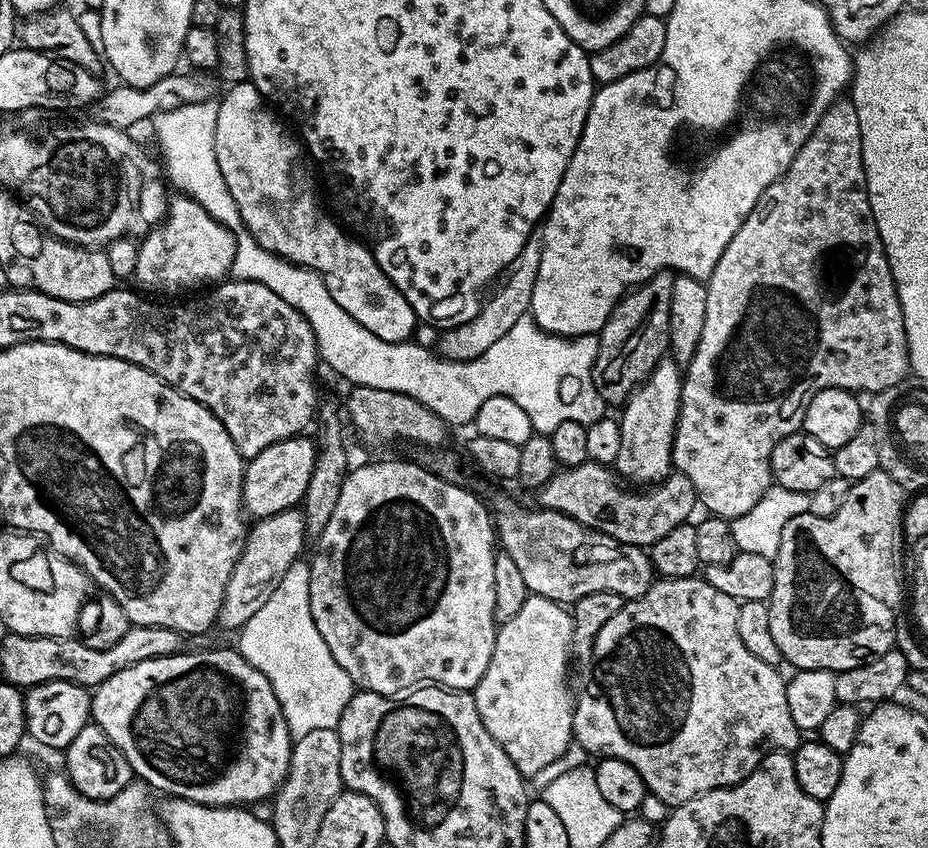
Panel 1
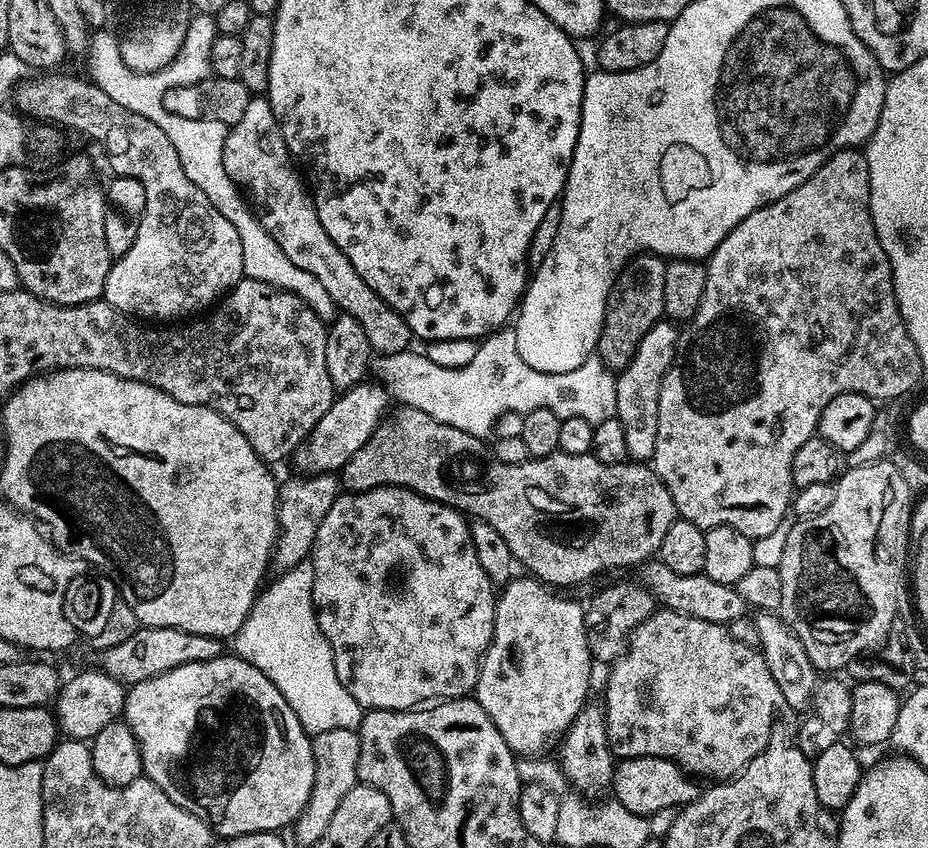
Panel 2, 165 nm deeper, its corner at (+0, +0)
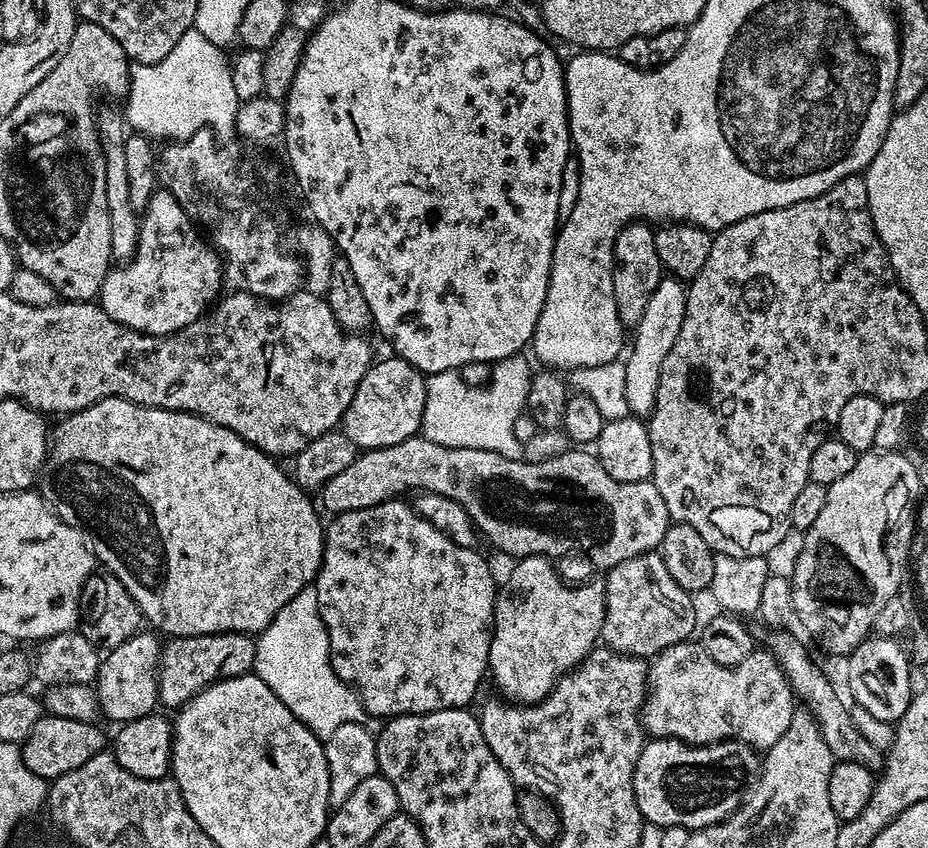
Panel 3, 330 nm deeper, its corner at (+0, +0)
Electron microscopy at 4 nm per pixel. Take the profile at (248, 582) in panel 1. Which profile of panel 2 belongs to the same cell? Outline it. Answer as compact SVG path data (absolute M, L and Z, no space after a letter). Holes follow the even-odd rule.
M322 472L317 476L307 474L292 474L288 481L281 483L278 488L280 507L278 509L278 535L274 549L274 564L277 569L287 570L296 564L305 563L311 557L312 547L318 534L318 526L322 526L322 518L326 518L330 506L334 506L337 496L341 495L342 484L331 472Z

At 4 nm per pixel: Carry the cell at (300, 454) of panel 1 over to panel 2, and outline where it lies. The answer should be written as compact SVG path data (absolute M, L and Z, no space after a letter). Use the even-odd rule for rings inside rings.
M363 382L355 385L347 392L339 393L333 399L330 410L322 414L318 426L296 447L294 461L295 471L300 474L317 476L322 472L339 473L366 446L366 442L374 434L390 408L390 396L379 383ZM389 404L389 405L388 405Z

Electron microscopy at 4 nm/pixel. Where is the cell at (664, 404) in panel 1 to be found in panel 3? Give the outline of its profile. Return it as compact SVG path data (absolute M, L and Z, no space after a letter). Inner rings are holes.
M662 278L650 294L650 302L646 302L646 310L642 313L642 322L638 322L634 329L634 335L631 337L630 347L627 349L626 357L622 367L626 370L626 406L629 413L637 418L647 418L651 416L656 408L656 399L658 398L658 378L662 374L662 362L666 362L666 354L670 354L670 346L678 338L678 330L682 330L682 322L686 318L686 302L688 301L688 290L685 281L675 278Z

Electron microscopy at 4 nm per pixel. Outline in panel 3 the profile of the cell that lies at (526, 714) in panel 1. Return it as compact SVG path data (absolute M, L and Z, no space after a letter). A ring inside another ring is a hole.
M522 556L508 572L508 581L499 585L496 593L496 614L492 641L488 651L490 680L500 687L499 695L517 704L536 704L550 694L561 676L571 672L597 647L600 627L606 614L603 583L580 584L571 588L556 573L551 559L546 556Z

